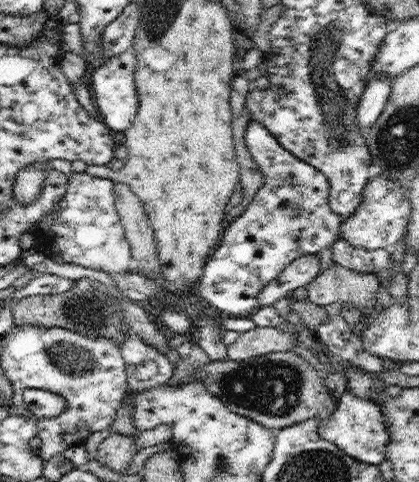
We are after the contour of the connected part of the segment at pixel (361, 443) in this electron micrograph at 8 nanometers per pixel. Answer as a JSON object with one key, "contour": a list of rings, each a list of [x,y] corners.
{"contour":[[[346,390],[342,396],[337,398],[338,407],[327,419],[320,420],[317,426],[319,437],[336,444],[344,454],[352,459],[361,460],[372,465],[379,465],[387,458],[386,448],[388,448],[388,429],[384,425],[380,405],[368,399],[360,397]]]}

